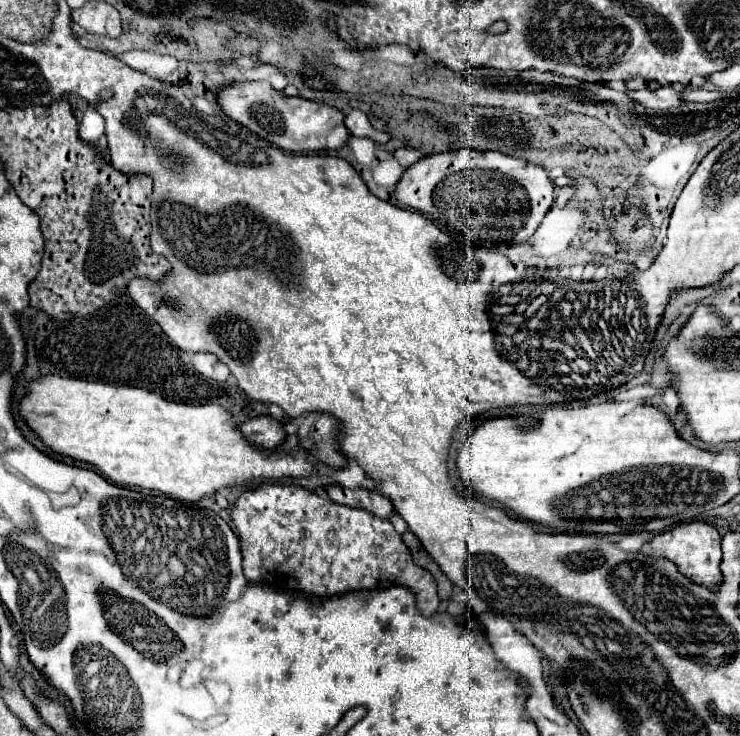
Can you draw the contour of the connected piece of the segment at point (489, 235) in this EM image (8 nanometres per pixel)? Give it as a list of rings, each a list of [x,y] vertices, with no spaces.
[[[460,149],[438,155],[426,155],[420,161],[416,161],[404,171],[400,181],[396,183],[394,197],[398,199],[398,203],[432,217],[448,231],[460,231],[472,237],[474,243],[482,247],[498,247],[522,243],[530,235],[534,235],[534,231],[538,229],[544,215],[554,203],[554,183],[540,165],[534,165],[526,159],[518,159],[496,151]]]

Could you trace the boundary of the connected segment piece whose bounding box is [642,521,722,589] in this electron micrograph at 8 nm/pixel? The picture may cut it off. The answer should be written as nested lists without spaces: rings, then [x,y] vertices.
[[[696,521],[696,523],[682,523],[674,529],[668,529],[660,535],[656,535],[650,543],[646,543],[642,547],[642,553],[646,555],[662,555],[670,561],[676,563],[676,567],[690,577],[694,583],[698,585],[706,585],[708,589],[718,589],[722,573],[720,573],[720,557],[722,551],[720,549],[720,533],[716,531],[714,525],[708,525],[704,521]]]

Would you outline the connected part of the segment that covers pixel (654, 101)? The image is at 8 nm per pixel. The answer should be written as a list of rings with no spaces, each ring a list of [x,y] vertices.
[[[660,87],[656,91],[652,91],[652,89],[628,91],[628,97],[650,109],[670,109],[670,107],[682,105],[682,101],[678,99],[678,93],[672,87]]]

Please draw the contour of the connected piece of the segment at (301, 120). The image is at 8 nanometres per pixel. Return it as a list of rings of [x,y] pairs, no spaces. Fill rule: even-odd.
[[[232,81],[216,91],[216,101],[230,119],[286,151],[302,153],[340,149],[350,137],[344,125],[344,115],[338,109],[302,97],[288,97],[282,91],[272,89],[266,81]]]

